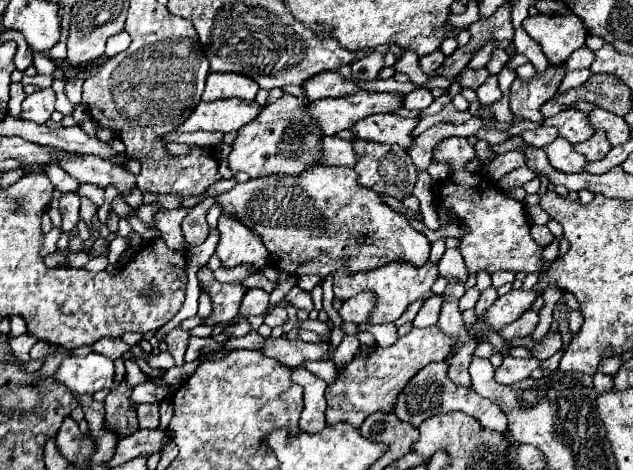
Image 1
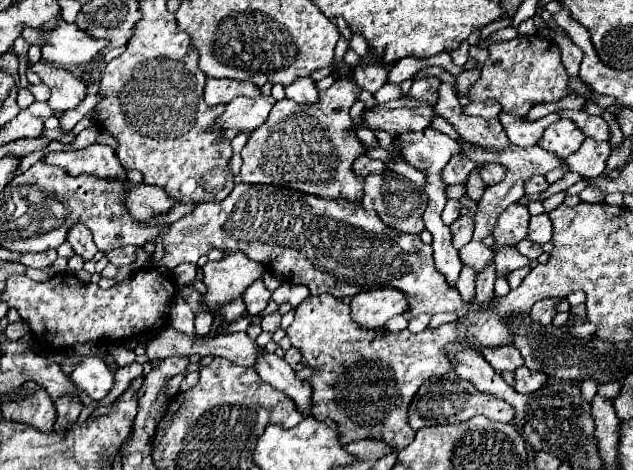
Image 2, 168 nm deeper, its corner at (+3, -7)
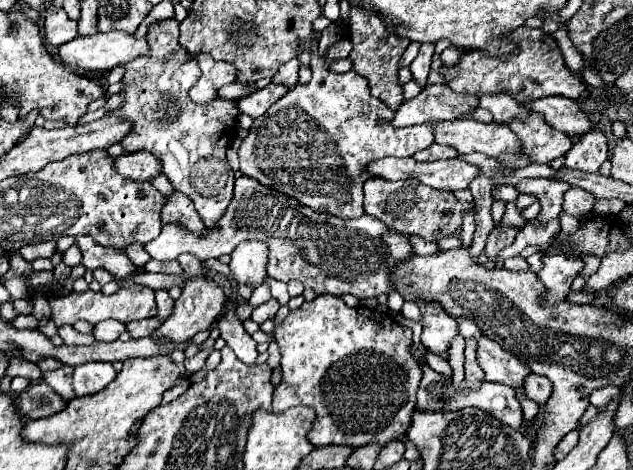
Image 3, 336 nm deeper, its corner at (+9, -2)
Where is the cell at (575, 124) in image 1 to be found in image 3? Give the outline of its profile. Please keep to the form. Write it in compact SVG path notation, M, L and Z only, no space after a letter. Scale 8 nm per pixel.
M531 112L531 118L525 122L509 124L509 128L517 134L517 138L523 144L525 154L529 154L531 162L549 164L553 158L565 156L571 148L571 136L555 130L553 126L547 126L543 122L543 114Z

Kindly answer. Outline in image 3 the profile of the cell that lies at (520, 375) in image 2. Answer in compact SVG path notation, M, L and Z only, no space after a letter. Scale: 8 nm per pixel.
M527 374L525 380L523 380L523 388L525 388L525 394L531 400L535 400L537 404L545 404L547 398L551 396L549 378L543 378L543 376L537 376L537 374Z

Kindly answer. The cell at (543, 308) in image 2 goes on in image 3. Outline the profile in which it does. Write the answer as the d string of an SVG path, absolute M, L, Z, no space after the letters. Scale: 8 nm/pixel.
M545 254L543 270L537 274L547 288L547 292L541 298L541 306L553 306L555 302L561 302L569 294L569 288L581 268L583 260L571 260L563 254L553 254L553 256Z

